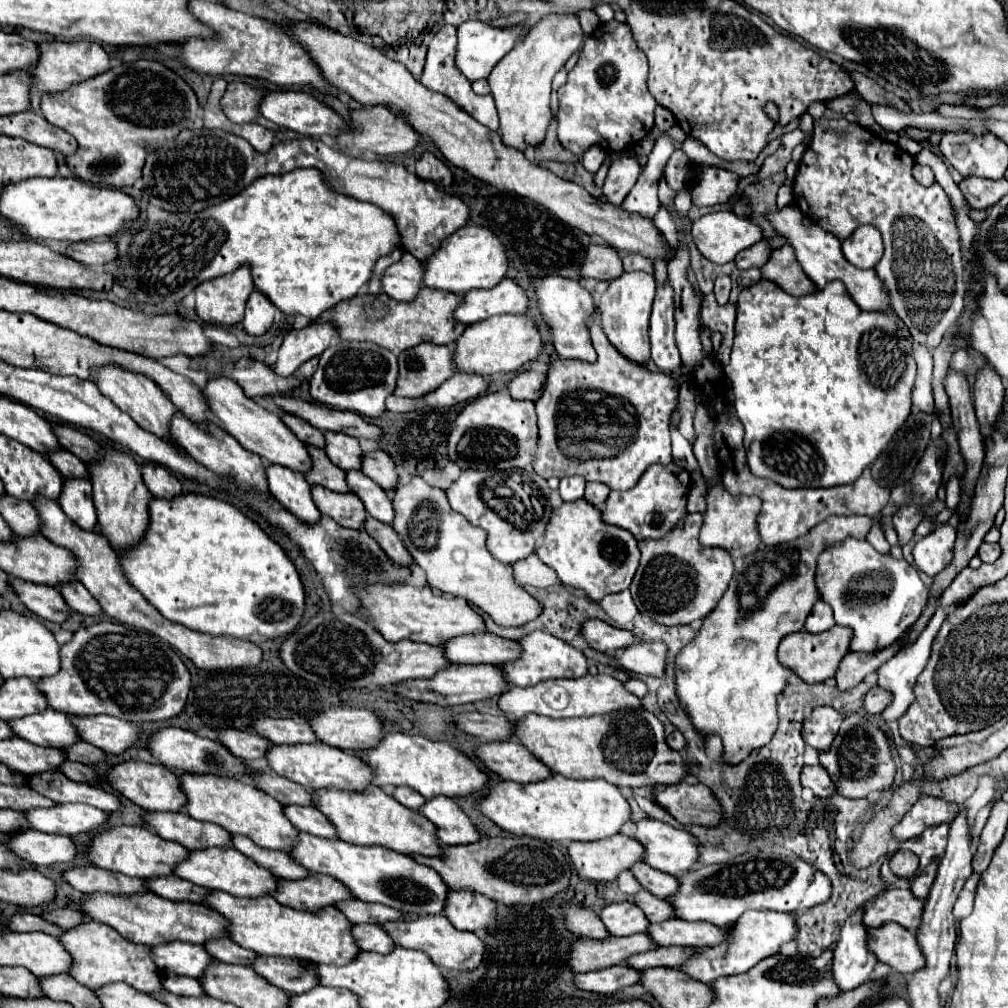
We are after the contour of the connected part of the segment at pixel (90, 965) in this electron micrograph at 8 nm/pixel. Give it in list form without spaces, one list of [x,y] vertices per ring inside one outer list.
[[[85,920],[75,928],[65,930],[59,940],[73,958],[69,974],[79,984],[97,990],[111,982],[125,982],[141,992],[163,992],[161,972],[149,954],[149,946],[133,944],[127,938],[121,938],[121,934],[117,934],[111,926],[105,926],[95,920]]]

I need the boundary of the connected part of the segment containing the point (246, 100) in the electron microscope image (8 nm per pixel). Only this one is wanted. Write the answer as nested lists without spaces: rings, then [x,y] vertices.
[[[231,82],[221,98],[221,108],[231,122],[237,124],[255,122],[255,118],[259,116],[261,98],[263,98],[261,90],[251,88],[245,82]]]

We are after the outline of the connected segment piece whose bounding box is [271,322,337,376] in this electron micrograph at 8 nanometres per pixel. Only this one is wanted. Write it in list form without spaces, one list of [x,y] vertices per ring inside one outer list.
[[[331,322],[311,324],[303,330],[291,330],[281,348],[277,362],[271,366],[279,376],[291,376],[303,362],[313,356],[321,356],[321,352],[337,338],[337,330]]]

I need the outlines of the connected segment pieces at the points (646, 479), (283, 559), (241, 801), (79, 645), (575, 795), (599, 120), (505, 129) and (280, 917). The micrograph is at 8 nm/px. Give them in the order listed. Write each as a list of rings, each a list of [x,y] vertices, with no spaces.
[[[655,464],[639,478],[637,486],[631,490],[609,492],[609,498],[605,500],[605,508],[601,510],[601,520],[611,526],[621,526],[623,530],[629,530],[637,540],[643,538],[661,538],[669,530],[677,526],[677,522],[687,514],[687,494],[689,494],[689,474],[685,470],[675,468],[673,464],[663,466]]]
[[[179,494],[171,500],[149,502],[149,526],[143,540],[117,552],[125,580],[137,588],[165,618],[191,630],[213,636],[281,638],[289,636],[305,612],[305,596],[299,574],[283,548],[273,542],[251,518],[229,502],[205,494]]]
[[[181,774],[179,776],[181,790],[187,796],[185,810],[191,818],[201,822],[213,822],[227,832],[243,834],[251,838],[257,846],[269,850],[289,850],[297,840],[297,830],[289,824],[285,814],[281,812],[283,806],[265,794],[263,790],[255,788],[249,782],[237,778],[211,778],[211,774]]]
[[[97,622],[93,626],[79,628],[73,638],[61,646],[61,670],[49,678],[37,680],[37,686],[41,686],[41,694],[49,698],[49,706],[53,710],[77,716],[109,714],[127,722],[141,724],[161,722],[177,716],[185,706],[191,688],[191,676],[177,652],[157,636],[123,624]]]
[[[553,774],[543,782],[517,784],[503,780],[491,792],[477,800],[477,810],[495,826],[509,834],[531,836],[543,842],[573,842],[573,840],[603,840],[619,832],[623,822],[631,818],[631,808],[617,786],[607,780],[573,780]]]
[[[605,22],[585,40],[585,46],[579,54],[575,68],[569,72],[569,80],[559,88],[559,114],[557,114],[557,138],[565,150],[571,150],[575,156],[583,156],[587,148],[601,146],[609,154],[619,154],[629,150],[653,128],[653,110],[657,102],[647,90],[647,58],[637,48],[633,34],[627,24]]]
[[[551,14],[537,22],[529,34],[505,54],[491,70],[487,82],[501,120],[501,140],[509,148],[525,152],[527,146],[539,146],[545,140],[547,126],[553,118],[549,108],[551,80],[565,66],[569,56],[583,44],[583,30],[573,14]]]
[[[211,892],[205,898],[205,904],[227,918],[227,934],[235,944],[247,950],[255,950],[257,954],[287,956],[313,964],[337,966],[349,964],[359,954],[359,948],[351,936],[351,924],[335,906],[329,906],[329,910],[317,910],[317,914],[309,914],[307,910],[281,906],[273,896],[235,898],[225,892]]]

